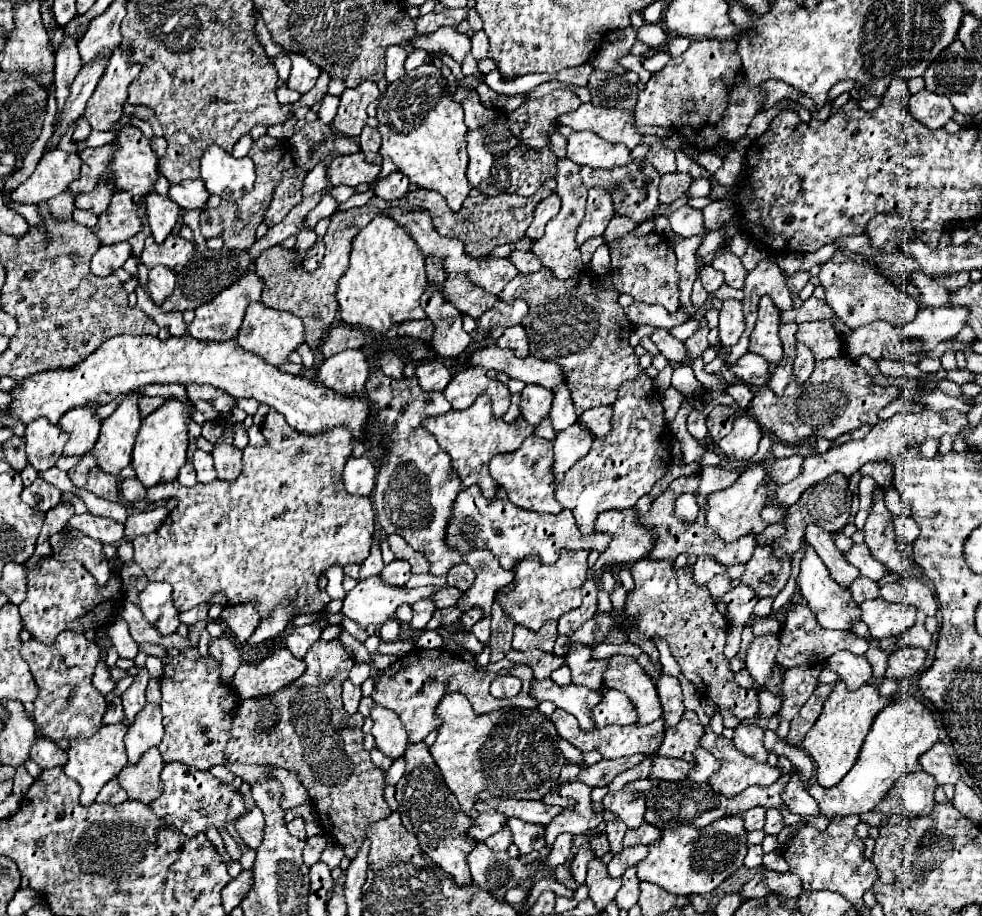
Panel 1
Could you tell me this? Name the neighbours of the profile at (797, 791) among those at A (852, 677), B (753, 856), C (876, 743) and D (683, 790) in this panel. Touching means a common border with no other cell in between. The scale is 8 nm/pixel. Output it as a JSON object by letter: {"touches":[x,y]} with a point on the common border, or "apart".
{"A":"apart","B":"apart","C":{"touches":[813,798]},"D":{"touches":[785,787]}}

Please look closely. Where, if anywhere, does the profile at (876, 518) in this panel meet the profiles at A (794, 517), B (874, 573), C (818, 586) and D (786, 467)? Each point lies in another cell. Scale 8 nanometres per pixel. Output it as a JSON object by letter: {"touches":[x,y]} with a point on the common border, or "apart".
{"A":"apart","B":{"touches":[874,557]},"C":"apart","D":"apart"}

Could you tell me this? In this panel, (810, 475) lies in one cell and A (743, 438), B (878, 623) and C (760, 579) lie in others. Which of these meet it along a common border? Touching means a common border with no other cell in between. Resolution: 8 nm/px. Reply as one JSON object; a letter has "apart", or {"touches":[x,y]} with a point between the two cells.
{"A":"apart","B":"apart","C":"apart"}

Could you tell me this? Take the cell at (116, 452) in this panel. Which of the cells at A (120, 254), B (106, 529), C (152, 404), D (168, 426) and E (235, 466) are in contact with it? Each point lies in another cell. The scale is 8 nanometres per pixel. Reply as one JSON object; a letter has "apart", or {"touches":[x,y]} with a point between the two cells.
{"A":"apart","B":"apart","C":{"touches":[139,408]},"D":{"touches":[134,441]},"E":"apart"}

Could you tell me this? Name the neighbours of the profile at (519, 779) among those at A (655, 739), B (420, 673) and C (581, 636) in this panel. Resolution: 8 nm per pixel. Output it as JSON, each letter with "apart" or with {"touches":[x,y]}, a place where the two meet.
{"A":{"touches":[554,724]},"B":{"touches":[473,708]},"C":"apart"}

